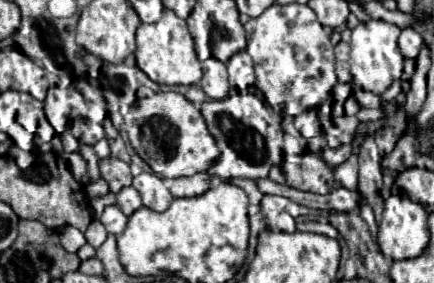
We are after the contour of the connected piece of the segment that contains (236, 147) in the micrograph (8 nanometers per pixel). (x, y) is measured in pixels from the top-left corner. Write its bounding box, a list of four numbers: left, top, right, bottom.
[200,94,282,180]

